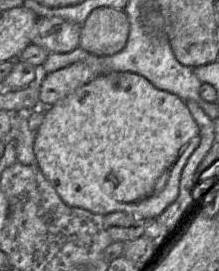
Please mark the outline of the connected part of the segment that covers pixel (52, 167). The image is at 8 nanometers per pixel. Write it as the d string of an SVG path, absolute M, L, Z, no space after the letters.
M109 72L97 76L92 81L76 89L72 94L45 108L45 116L35 133L33 150L37 164L43 175L49 180L62 201L70 207L78 207L95 214L106 215L121 211L136 218L152 220L157 218L178 197L182 170L200 144L199 127L190 113L185 101L170 92L159 90L143 76L131 72Z

